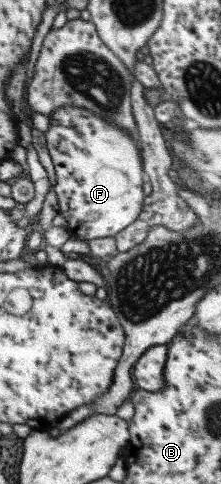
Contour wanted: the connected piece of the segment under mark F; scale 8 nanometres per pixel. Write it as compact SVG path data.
M64 106L50 117L50 127L46 130L46 147L51 155L58 198L59 214L67 221L67 229L74 236L88 241L94 238L112 237L127 229L140 215L143 208L142 188L143 157L140 144L120 126L94 117L94 112L78 106Z

